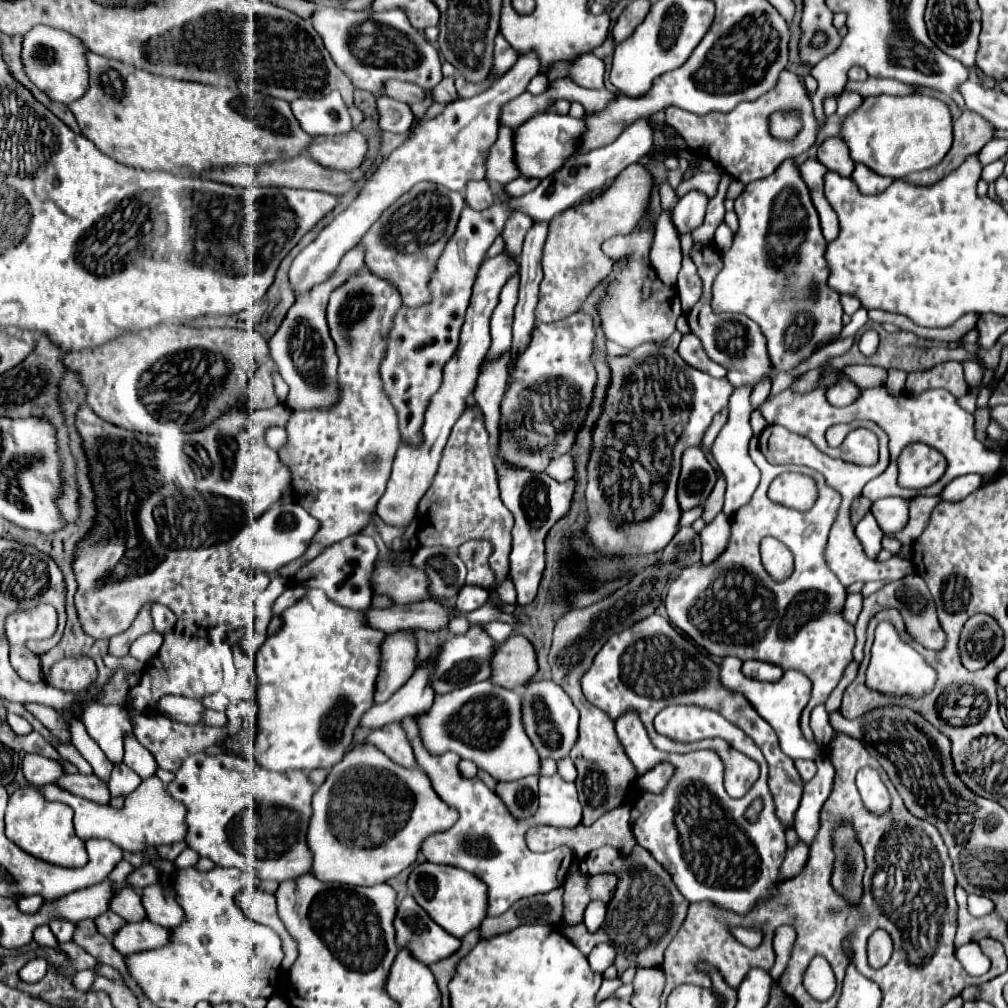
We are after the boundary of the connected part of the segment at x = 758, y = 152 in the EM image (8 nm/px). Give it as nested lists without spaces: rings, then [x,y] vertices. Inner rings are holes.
[[[786,70],[780,74],[780,80],[772,90],[768,90],[758,100],[740,102],[732,112],[726,114],[710,112],[698,116],[694,112],[670,106],[666,108],[666,120],[682,134],[682,138],[692,148],[692,152],[718,160],[720,168],[724,168],[724,172],[728,172],[734,180],[740,180],[742,184],[750,184],[754,180],[770,176],[788,158],[799,160],[803,156],[804,162],[807,159],[806,150],[814,144],[816,128],[818,128],[808,92],[802,88],[798,78]],[[778,110],[798,112],[802,128],[798,130],[794,140],[780,140],[768,132],[768,118]]]

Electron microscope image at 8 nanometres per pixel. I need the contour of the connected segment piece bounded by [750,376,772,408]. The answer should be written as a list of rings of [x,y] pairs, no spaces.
[[[768,376],[768,380],[760,380],[760,384],[756,384],[752,398],[750,398],[752,408],[758,408],[770,396],[770,388],[772,388],[772,376]]]

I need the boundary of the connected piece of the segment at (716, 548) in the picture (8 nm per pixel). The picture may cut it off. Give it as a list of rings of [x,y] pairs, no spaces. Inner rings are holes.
[[[720,512],[710,524],[704,526],[704,530],[700,532],[700,542],[702,542],[702,562],[708,564],[712,562],[716,556],[720,556],[728,544],[728,536],[730,536],[730,520],[728,516],[724,516],[724,512]]]

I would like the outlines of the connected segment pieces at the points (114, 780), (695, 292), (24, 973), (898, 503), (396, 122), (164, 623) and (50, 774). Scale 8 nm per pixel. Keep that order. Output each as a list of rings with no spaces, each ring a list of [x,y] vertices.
[[[123,762],[114,765],[108,782],[111,798],[124,796],[133,792],[142,782],[142,779]]]
[[[684,254],[682,258],[682,270],[678,274],[678,294],[680,294],[680,300],[682,300],[682,312],[688,314],[692,310],[692,306],[696,304],[696,300],[700,298],[702,294],[702,282],[700,282],[700,276],[696,272],[696,266],[694,262],[690,260],[688,254]]]
[[[34,958],[30,960],[20,972],[20,980],[26,982],[26,984],[34,984],[34,982],[40,982],[44,976],[46,976],[46,970],[48,970],[48,964],[44,958]]]
[[[882,498],[872,504],[872,514],[884,532],[898,532],[908,522],[908,500]]]
[[[380,96],[376,100],[378,116],[380,116],[380,128],[384,132],[398,132],[406,134],[412,126],[412,110],[404,102],[396,102],[392,98]]]
[[[152,604],[152,620],[154,620],[154,630],[160,634],[168,634],[176,626],[176,616],[172,616],[172,610],[160,604]]]
[[[26,754],[22,760],[22,774],[34,786],[44,786],[56,782],[64,772],[62,766],[54,760],[48,760],[40,754]]]

